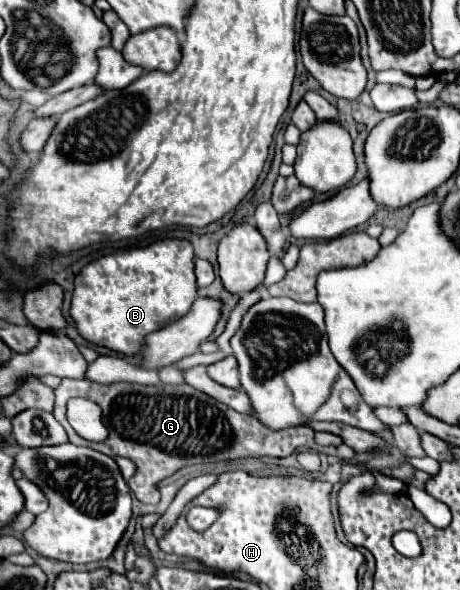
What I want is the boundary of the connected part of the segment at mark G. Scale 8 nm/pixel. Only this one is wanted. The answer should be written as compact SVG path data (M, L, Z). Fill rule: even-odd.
M63 378L55 388L55 408L53 414L61 426L65 426L69 442L75 444L75 432L65 420L65 404L73 396L83 396L97 402L103 408L105 424L109 428L109 438L105 442L91 442L89 446L101 452L117 452L117 456L125 456L133 460L137 466L135 476L127 482L137 500L145 504L159 502L159 490L155 484L179 468L191 462L223 462L237 458L255 458L255 456L273 456L285 458L301 448L311 448L317 452L333 454L337 458L351 460L355 458L355 450L347 444L341 446L317 446L315 432L309 426L287 428L285 432L267 432L261 428L257 420L249 414L235 412L233 408L213 400L211 396L189 388L187 384L179 386L141 386L141 384L97 384L87 378L73 380Z

